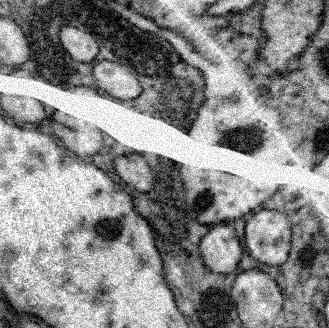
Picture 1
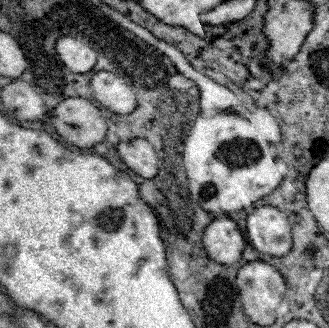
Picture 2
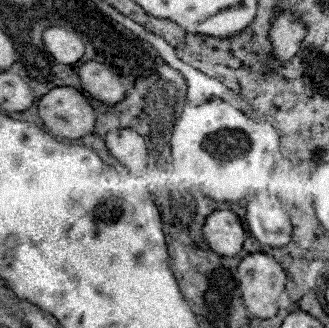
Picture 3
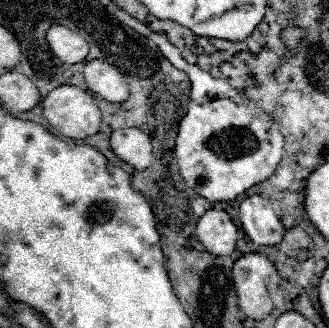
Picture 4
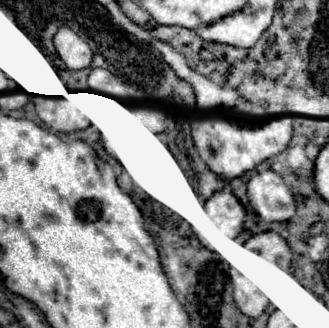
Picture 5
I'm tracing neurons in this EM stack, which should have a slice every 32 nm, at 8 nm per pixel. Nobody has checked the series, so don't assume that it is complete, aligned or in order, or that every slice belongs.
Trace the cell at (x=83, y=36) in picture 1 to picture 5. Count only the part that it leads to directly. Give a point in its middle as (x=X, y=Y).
(x=74, y=52)

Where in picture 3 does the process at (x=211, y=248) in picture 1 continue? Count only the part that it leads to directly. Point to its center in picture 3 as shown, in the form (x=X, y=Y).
(x=223, y=231)

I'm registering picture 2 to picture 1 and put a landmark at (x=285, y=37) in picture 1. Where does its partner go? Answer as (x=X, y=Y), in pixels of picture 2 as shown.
(x=282, y=41)

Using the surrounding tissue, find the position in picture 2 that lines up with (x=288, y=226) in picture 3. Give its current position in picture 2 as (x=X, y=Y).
(x=287, y=235)

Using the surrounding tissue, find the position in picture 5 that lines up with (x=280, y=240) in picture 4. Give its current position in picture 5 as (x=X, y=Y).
(x=294, y=215)

